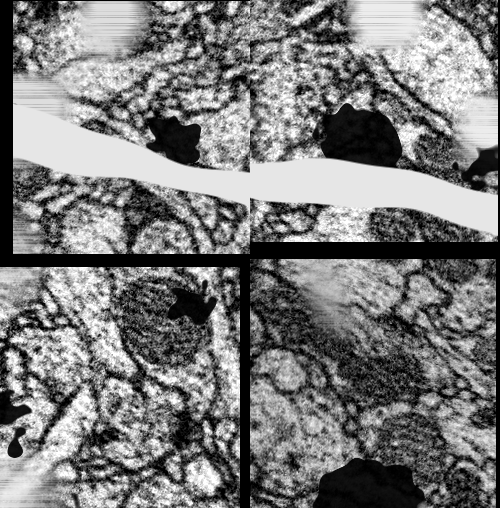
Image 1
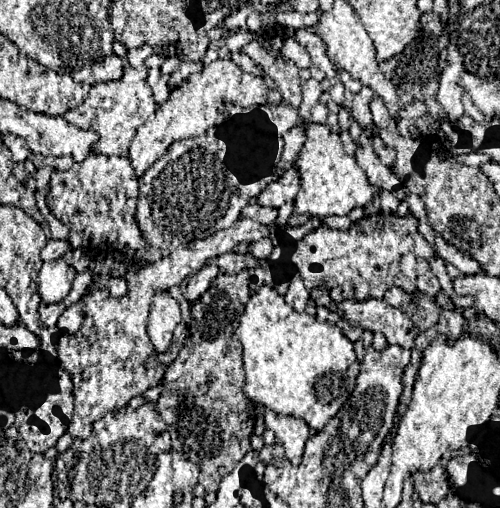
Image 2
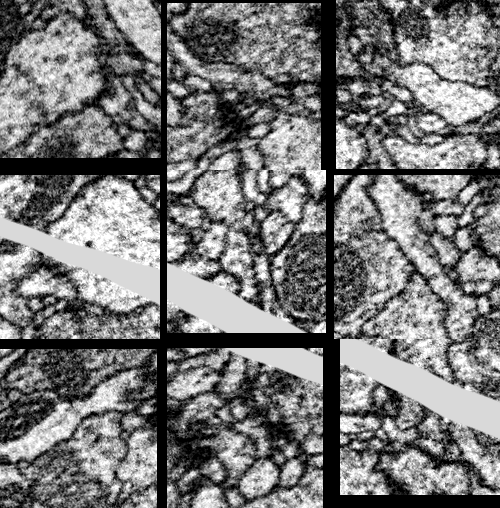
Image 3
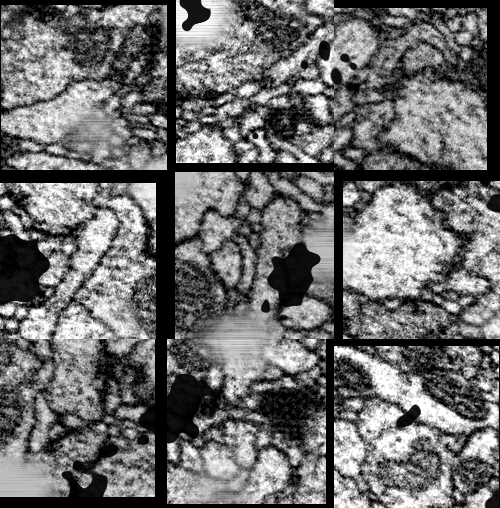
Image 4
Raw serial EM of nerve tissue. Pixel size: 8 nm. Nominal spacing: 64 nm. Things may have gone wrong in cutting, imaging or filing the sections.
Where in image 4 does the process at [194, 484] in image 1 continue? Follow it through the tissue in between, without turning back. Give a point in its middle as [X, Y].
[220, 463]

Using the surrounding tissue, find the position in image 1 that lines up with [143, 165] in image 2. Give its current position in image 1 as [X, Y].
[121, 356]

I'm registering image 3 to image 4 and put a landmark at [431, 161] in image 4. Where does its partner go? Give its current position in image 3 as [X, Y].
[55, 122]

